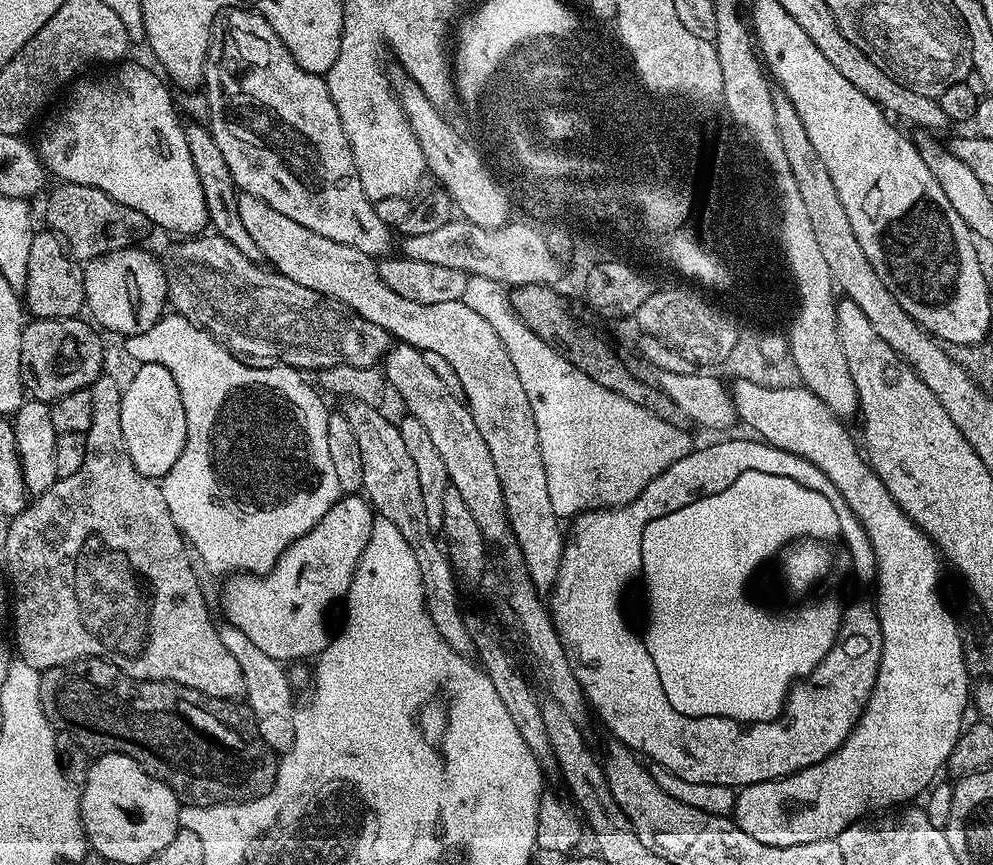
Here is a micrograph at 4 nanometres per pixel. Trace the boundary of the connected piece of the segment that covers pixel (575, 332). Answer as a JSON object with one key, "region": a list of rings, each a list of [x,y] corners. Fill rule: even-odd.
{"region":[[[517,284],[511,289],[510,299],[522,322],[526,322],[526,326],[530,326],[530,330],[534,330],[534,334],[538,334],[542,342],[546,342],[554,351],[562,354],[566,362],[578,366],[578,370],[582,370],[586,378],[598,382],[598,386],[606,386],[606,390],[614,390],[614,394],[622,394],[626,402],[634,402],[634,406],[642,406],[658,418],[684,428],[686,419],[682,410],[663,393],[662,389],[656,387],[655,383],[648,381],[647,384],[642,377],[635,376],[628,369],[627,362],[602,337],[595,336],[588,328],[583,328],[579,318],[571,316],[564,309],[564,300],[556,291],[555,287],[546,284]]]}

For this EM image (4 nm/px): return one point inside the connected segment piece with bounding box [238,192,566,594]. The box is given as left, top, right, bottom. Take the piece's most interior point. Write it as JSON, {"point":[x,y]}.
{"point":[489,384]}

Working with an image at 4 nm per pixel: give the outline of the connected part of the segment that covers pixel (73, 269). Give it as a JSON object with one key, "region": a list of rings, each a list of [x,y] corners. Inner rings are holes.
{"region":[[[51,230],[37,231],[30,242],[30,266],[26,266],[26,286],[22,300],[29,317],[37,320],[71,320],[85,311],[84,270]]]}

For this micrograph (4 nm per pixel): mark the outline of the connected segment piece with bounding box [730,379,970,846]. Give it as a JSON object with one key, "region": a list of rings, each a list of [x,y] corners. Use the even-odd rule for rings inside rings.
{"region":[[[733,379],[730,391],[739,423],[753,428],[756,431],[753,433],[764,443],[772,444],[778,450],[786,450],[798,458],[806,458],[806,462],[818,466],[818,470],[830,478],[838,494],[842,494],[854,518],[858,518],[861,528],[868,535],[876,559],[874,607],[884,645],[876,684],[872,687],[868,704],[852,733],[838,750],[834,750],[822,762],[795,772],[793,776],[748,784],[736,792],[736,825],[746,830],[750,838],[758,838],[758,842],[766,846],[798,846],[802,842],[835,840],[842,830],[877,810],[892,810],[915,801],[912,799],[937,779],[936,771],[947,765],[966,724],[964,711],[970,708],[970,677],[964,661],[960,624],[940,597],[941,553],[931,538],[900,509],[898,502],[894,502],[890,490],[886,490],[882,478],[878,478],[868,463],[861,445],[852,441],[844,425],[847,423],[835,416],[810,389],[803,386],[784,387]]]}

